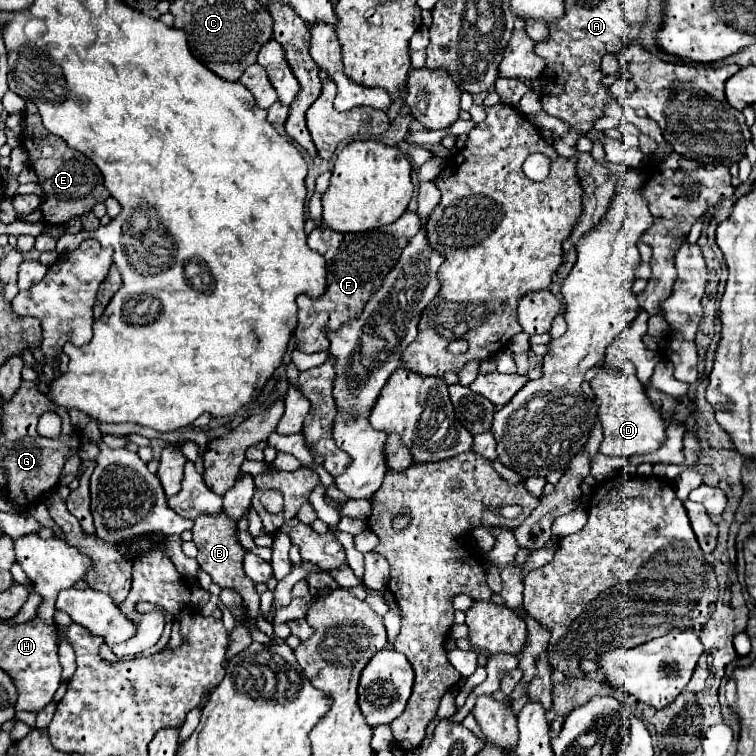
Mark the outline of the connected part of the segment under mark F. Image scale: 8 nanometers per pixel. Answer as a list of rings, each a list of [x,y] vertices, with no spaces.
[[[405,210],[397,222],[363,234],[341,234],[329,230],[327,226],[319,226],[309,234],[309,248],[319,252],[327,262],[327,290],[321,298],[309,298],[305,294],[297,298],[299,326],[295,330],[295,336],[299,350],[321,352],[329,348],[327,332],[337,332],[343,324],[361,314],[369,298],[373,298],[373,294],[381,288],[383,278],[401,258],[407,242],[417,234],[421,226],[421,218],[415,212]]]

